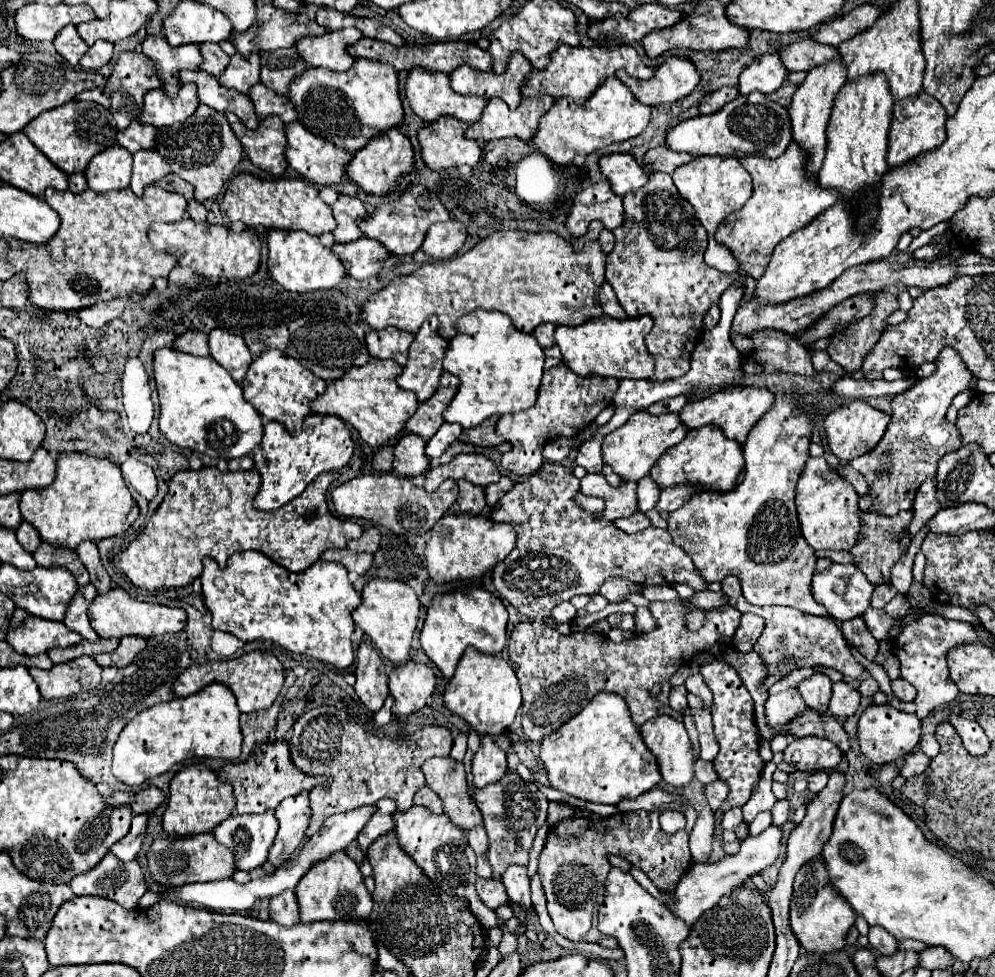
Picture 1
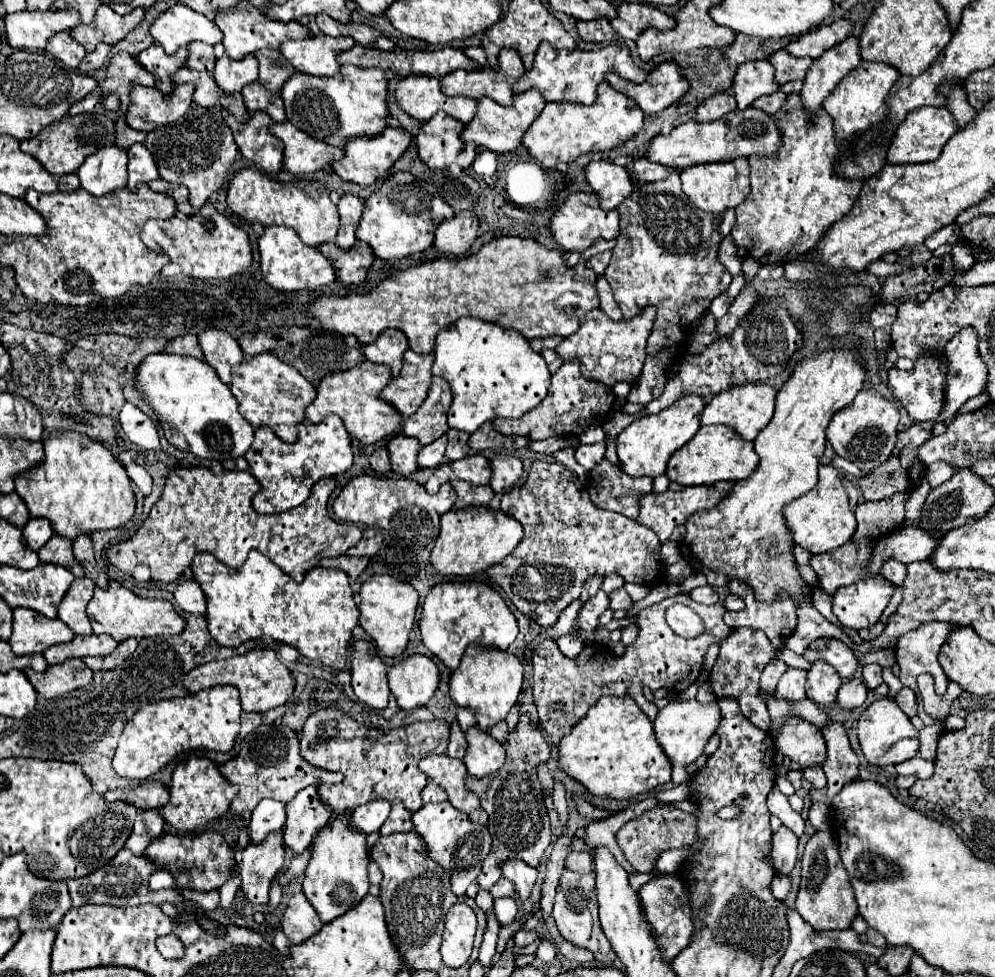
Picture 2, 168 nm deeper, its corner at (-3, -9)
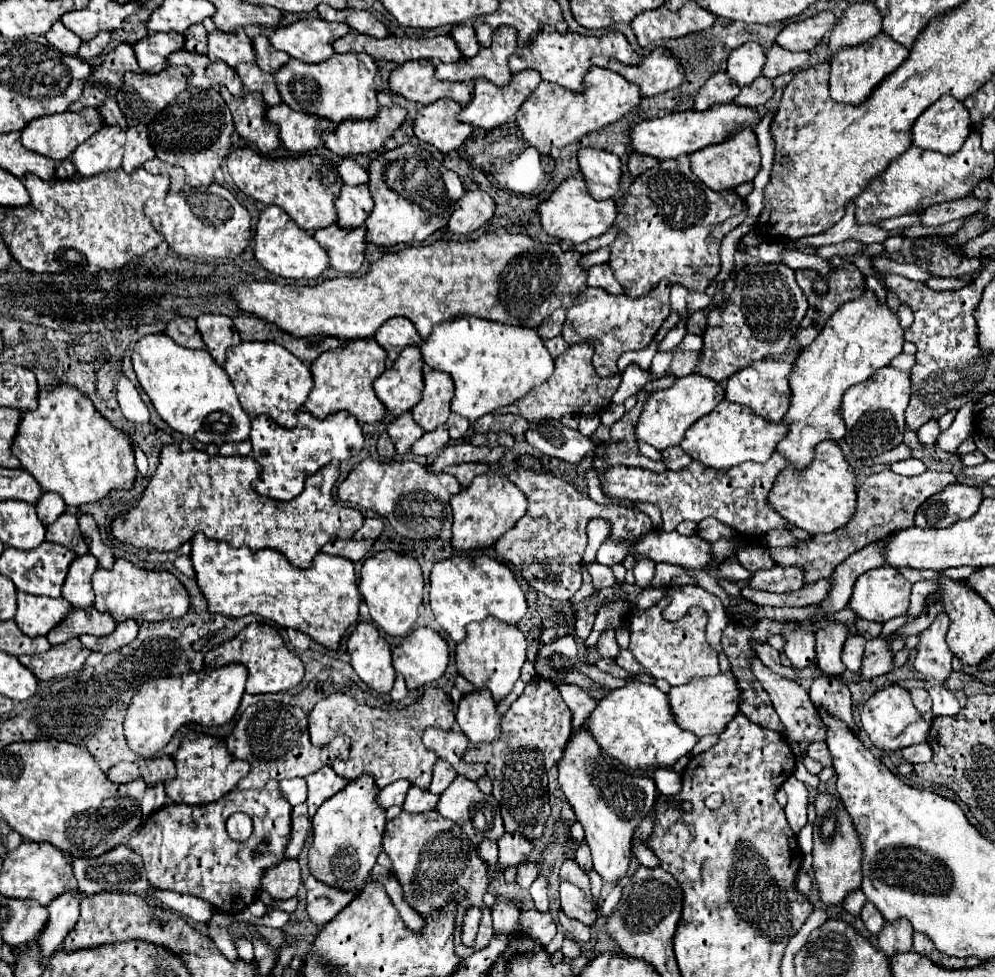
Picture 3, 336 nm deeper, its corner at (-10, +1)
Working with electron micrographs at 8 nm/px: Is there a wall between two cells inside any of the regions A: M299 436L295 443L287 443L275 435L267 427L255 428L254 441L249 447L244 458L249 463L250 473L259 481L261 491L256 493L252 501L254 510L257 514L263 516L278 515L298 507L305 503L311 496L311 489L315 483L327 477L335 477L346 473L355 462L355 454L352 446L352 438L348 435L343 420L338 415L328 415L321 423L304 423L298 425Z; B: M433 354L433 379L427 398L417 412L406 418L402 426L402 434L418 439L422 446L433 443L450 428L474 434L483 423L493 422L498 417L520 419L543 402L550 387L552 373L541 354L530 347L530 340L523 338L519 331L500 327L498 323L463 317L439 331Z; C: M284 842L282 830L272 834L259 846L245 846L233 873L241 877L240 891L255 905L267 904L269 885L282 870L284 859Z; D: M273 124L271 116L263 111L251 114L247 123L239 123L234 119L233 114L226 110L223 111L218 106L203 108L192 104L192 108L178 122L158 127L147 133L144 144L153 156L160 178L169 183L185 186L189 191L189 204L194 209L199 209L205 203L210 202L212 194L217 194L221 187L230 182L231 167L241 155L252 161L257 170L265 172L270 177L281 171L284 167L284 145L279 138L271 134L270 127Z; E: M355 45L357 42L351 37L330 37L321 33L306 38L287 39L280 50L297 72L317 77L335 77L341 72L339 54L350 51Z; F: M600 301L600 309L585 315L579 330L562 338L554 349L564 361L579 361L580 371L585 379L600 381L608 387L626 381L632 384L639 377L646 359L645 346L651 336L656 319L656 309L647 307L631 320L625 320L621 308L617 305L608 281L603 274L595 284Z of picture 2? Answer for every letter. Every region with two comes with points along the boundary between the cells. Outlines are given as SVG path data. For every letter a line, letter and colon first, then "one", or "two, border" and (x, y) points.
A: one
B: two, border (433, 376), (440, 376), (452, 393), (446, 412), (450, 427)
C: one
D: two, border (223, 111), (221, 114), (241, 154)
E: one
F: two, border (600, 309), (608, 318), (614, 321), (623, 319)

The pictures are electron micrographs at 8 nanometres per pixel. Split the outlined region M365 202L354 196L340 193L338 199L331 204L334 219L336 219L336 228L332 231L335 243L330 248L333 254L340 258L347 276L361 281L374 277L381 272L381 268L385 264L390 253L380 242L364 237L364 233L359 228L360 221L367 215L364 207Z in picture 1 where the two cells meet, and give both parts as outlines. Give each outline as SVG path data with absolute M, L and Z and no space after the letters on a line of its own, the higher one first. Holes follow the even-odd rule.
M340 193L331 204L336 228L332 231L335 243L345 244L364 237L359 228L360 221L367 215L365 202L354 196Z
M367 237L345 244L334 243L330 251L340 258L347 276L359 281L379 274L390 255L384 245Z

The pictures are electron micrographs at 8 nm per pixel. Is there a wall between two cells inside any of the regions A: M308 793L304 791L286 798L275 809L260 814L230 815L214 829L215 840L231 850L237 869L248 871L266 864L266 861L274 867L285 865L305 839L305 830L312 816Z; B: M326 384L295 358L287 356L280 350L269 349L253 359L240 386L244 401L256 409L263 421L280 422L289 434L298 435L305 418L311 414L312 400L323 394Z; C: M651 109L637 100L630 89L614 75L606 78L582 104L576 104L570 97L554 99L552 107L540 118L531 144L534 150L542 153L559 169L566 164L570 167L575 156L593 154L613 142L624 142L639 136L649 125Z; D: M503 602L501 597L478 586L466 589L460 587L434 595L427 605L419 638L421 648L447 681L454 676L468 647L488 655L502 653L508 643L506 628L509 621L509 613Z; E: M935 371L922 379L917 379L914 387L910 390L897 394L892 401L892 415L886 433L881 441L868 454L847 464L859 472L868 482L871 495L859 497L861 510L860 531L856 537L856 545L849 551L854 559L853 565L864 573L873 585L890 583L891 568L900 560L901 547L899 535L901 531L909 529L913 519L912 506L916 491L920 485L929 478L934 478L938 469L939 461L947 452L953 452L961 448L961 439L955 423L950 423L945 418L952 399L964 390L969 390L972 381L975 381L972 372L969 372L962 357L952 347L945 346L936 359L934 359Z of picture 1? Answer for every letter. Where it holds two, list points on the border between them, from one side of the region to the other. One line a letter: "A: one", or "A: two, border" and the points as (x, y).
A: two, border (275, 809), (274, 815), (278, 828), (269, 847), (267, 860)
B: one
C: one
D: one
E: two, border (911, 510), (905, 509), (892, 515), (879, 514), (865, 509), (861, 511)

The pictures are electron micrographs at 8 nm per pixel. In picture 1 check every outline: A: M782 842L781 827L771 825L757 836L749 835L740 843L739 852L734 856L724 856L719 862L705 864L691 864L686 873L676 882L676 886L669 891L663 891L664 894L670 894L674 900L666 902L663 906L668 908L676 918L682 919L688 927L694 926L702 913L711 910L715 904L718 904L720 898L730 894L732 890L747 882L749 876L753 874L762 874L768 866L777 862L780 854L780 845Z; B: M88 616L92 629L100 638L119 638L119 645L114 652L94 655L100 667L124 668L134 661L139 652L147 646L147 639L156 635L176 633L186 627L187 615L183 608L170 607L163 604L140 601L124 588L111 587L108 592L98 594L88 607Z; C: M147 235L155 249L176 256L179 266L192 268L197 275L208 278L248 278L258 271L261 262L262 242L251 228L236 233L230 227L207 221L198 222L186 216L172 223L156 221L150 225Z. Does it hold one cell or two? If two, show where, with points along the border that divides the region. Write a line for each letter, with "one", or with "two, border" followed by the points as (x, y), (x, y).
A: one
B: two, border (119, 639), (128, 635), (141, 636), (146, 639)
C: one

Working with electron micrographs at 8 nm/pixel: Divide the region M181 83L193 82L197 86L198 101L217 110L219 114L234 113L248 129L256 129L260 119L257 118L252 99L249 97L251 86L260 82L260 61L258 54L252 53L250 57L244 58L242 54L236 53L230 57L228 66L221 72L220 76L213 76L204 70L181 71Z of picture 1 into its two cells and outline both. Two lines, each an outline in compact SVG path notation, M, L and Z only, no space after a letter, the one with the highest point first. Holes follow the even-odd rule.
M236 53L230 57L228 66L217 76L221 86L249 95L251 86L260 82L260 61L258 54L244 58Z
M201 69L181 71L180 81L196 84L199 103L210 106L219 114L234 113L248 129L256 129L259 125L260 119L249 95L221 86L217 76Z

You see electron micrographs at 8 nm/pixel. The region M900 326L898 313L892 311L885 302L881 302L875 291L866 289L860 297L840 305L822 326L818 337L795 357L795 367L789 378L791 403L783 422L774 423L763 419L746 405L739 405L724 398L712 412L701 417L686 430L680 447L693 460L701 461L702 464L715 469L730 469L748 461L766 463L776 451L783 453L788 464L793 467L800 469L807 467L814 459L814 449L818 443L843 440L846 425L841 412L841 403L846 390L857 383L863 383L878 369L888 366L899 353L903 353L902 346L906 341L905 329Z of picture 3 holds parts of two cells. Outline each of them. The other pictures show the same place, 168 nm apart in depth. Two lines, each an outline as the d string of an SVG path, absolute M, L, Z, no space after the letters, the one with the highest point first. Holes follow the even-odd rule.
M866 289L863 295L847 301L838 307L818 337L795 357L794 370L790 374L791 403L784 416L783 424L787 425L787 435L778 443L777 451L783 453L788 464L803 469L814 459L814 449L821 441L838 442L846 434L846 425L841 412L843 395L849 387L863 383L881 367L886 367L899 353L903 353L905 329L900 327L898 313L892 311L885 302L881 302L875 291Z
M724 398L712 412L701 417L686 430L679 445L693 460L701 461L710 468L730 469L748 461L766 463L786 435L787 425L783 422L774 423L763 419L746 405L739 405Z

